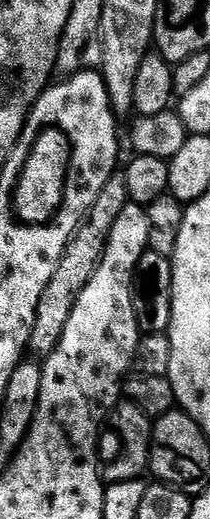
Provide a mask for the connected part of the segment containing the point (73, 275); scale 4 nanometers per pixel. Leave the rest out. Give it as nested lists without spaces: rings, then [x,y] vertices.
[[[114,174],[107,178],[107,186],[99,190],[99,198],[95,198],[95,206],[85,215],[85,221],[77,228],[77,233],[63,250],[63,258],[59,258],[59,266],[55,266],[55,274],[51,274],[51,282],[43,289],[43,298],[39,298],[39,310],[35,310],[35,326],[31,330],[28,351],[44,358],[59,346],[59,338],[63,338],[63,329],[67,327],[67,318],[71,318],[71,310],[75,310],[75,302],[79,302],[79,294],[83,294],[83,286],[91,282],[91,274],[99,266],[103,258],[103,250],[107,246],[107,238],[111,238],[111,226],[115,226],[115,218],[119,218],[123,206],[130,203],[127,194],[127,182],[124,175]]]

